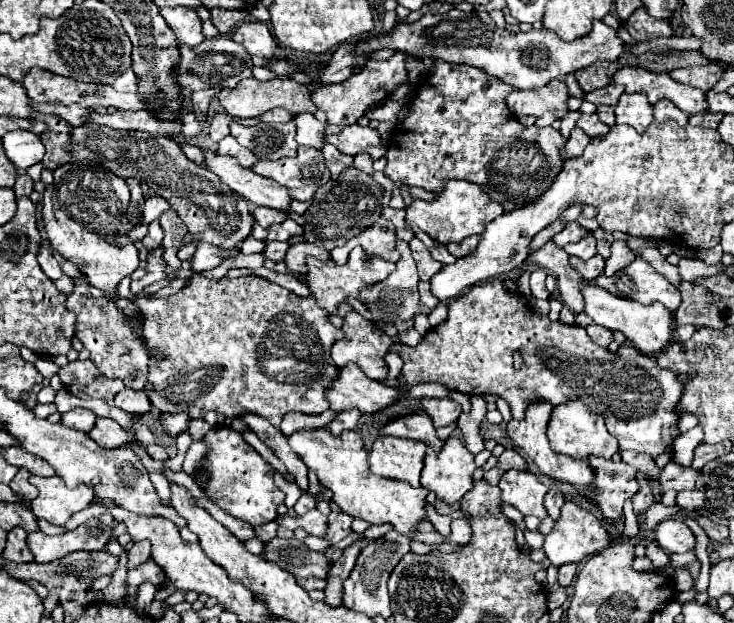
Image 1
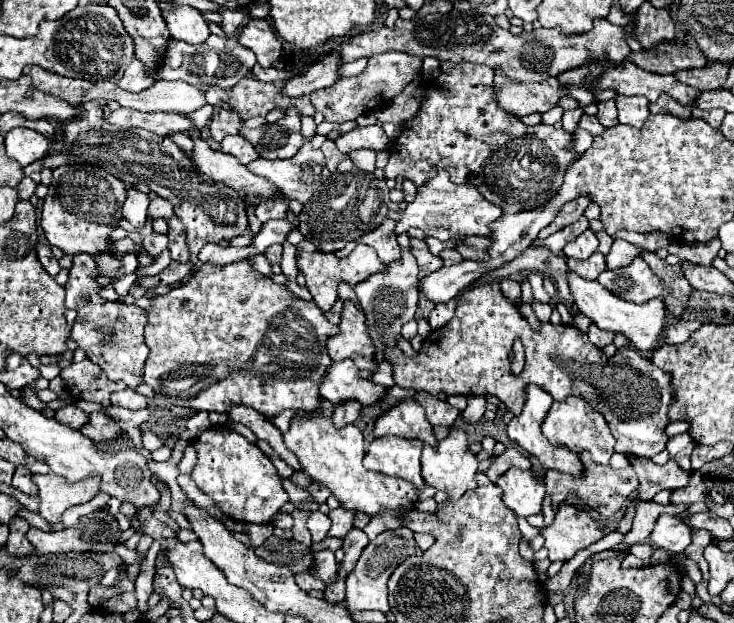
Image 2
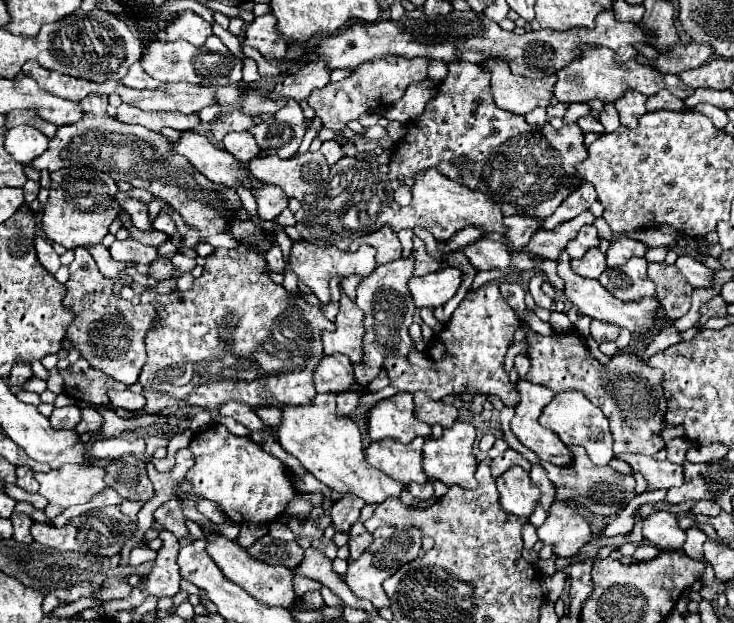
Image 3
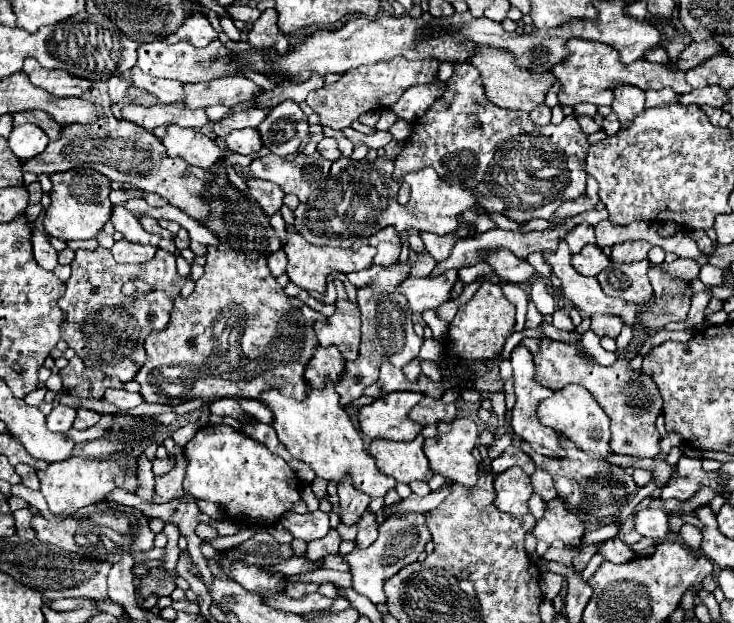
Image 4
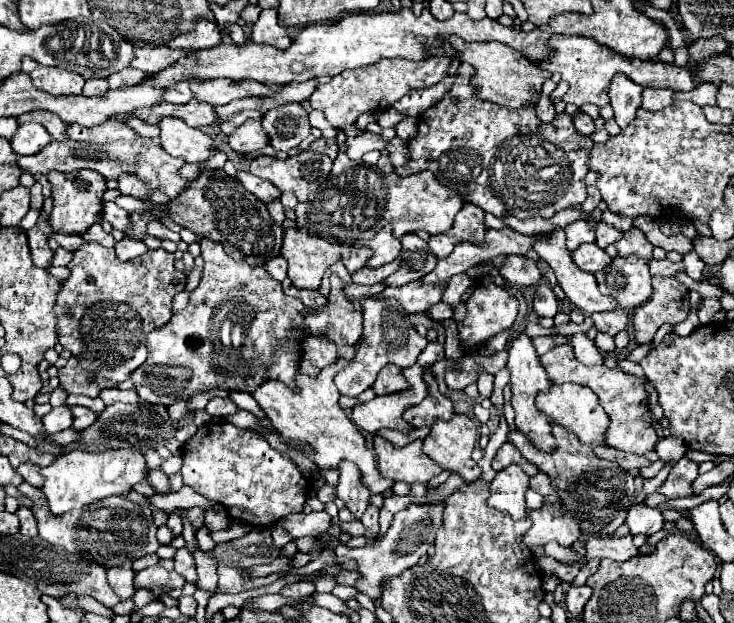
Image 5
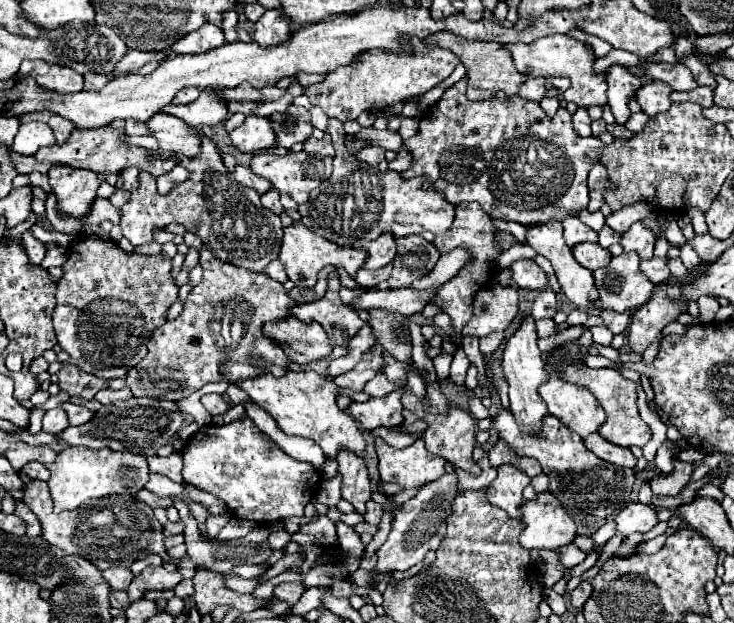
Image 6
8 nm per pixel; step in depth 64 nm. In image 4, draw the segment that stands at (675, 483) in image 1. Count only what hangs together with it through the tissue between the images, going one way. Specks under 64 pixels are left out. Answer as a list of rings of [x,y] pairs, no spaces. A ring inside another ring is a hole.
[[[608,454],[608,458],[612,464],[620,464],[622,468],[644,468],[644,470],[652,470],[654,472],[654,480],[658,482],[658,486],[666,486],[666,482],[670,480],[670,476],[674,474],[674,466],[670,466],[664,460],[654,460],[654,458],[630,458],[630,456],[620,456],[620,454]]]

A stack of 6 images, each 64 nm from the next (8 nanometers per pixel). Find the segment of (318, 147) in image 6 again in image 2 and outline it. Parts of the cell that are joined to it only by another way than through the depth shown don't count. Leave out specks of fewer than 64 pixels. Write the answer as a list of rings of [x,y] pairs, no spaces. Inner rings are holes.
[[[326,140],[326,142],[322,144],[322,152],[324,152],[324,156],[326,156],[326,166],[328,166],[330,172],[334,172],[336,166],[338,166],[342,160],[348,158],[346,154],[342,154],[342,152],[336,148],[334,140]]]

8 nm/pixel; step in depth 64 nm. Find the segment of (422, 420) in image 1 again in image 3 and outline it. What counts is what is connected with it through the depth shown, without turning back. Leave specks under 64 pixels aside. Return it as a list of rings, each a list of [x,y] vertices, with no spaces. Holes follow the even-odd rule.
[[[394,394],[386,400],[376,402],[368,414],[368,436],[370,440],[394,438],[398,442],[412,442],[416,436],[430,438],[430,426],[414,418],[414,396]]]

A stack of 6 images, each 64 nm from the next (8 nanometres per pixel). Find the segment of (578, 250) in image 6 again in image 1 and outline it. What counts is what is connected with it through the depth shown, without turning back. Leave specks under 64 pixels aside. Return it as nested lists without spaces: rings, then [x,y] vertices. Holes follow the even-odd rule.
[[[596,254],[596,256],[592,256],[590,260],[582,260],[582,258],[576,258],[576,256],[570,256],[570,266],[574,268],[574,270],[578,270],[580,272],[580,276],[584,278],[584,280],[596,280],[602,272],[604,272],[604,258],[600,256],[600,254]]]

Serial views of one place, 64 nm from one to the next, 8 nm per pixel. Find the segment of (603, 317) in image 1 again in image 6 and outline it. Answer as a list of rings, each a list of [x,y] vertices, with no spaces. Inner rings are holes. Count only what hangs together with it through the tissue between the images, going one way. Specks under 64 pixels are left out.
[[[550,220],[546,224],[534,224],[534,226],[528,226],[526,228],[526,242],[542,256],[546,256],[556,272],[556,278],[560,282],[560,288],[562,292],[566,294],[566,298],[570,302],[574,302],[578,308],[592,308],[592,300],[598,298],[598,290],[594,286],[594,278],[592,278],[592,272],[590,270],[584,270],[576,258],[572,256],[572,250],[570,246],[566,246],[564,242],[564,236],[562,236],[562,224],[558,220]]]

